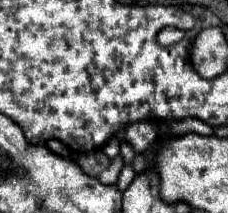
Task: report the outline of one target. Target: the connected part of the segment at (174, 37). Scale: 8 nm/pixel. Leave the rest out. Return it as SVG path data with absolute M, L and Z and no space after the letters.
M165 27L165 29L161 29L159 31L159 35L157 35L157 43L159 45L175 45L175 43L179 43L183 39L183 31L181 29L175 29L175 27Z

